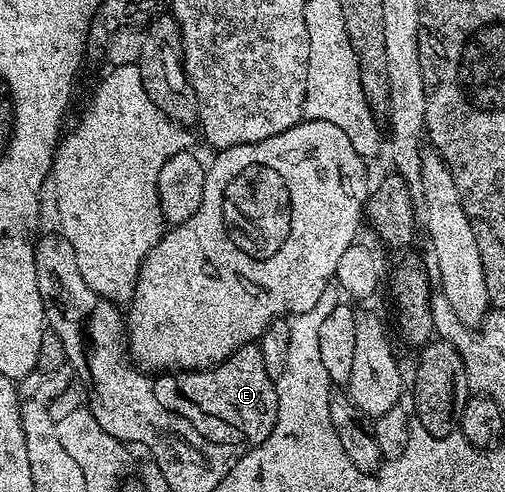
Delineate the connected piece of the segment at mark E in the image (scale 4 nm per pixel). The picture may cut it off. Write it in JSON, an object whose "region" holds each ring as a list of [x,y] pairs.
{"region":[[[259,345],[239,346],[225,362],[207,371],[206,376],[177,376],[172,372],[159,375],[159,385],[164,385],[162,396],[169,409],[179,414],[190,440],[204,446],[204,438],[222,440],[228,444],[253,442],[256,446],[270,436],[278,416],[278,396],[273,378],[266,376]]]}

